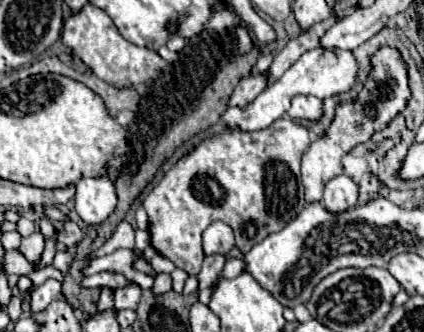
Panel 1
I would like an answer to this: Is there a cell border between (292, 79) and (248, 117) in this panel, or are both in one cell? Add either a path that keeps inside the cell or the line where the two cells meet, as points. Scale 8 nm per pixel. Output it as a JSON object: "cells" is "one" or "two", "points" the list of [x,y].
{"cells":"one","points":[[268,98]]}

